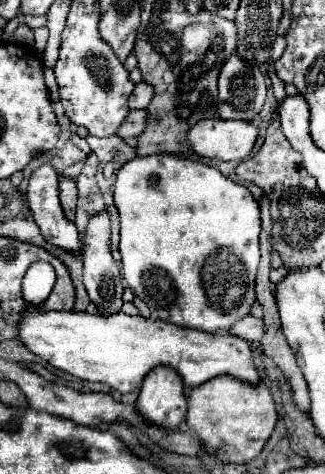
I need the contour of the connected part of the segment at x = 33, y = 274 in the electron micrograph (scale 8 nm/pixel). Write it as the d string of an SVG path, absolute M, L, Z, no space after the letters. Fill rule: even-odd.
M33 263L23 279L23 297L31 305L39 305L51 293L55 281L55 269L49 263Z

